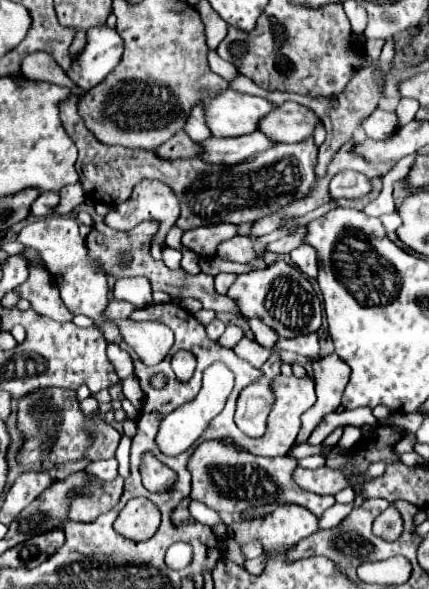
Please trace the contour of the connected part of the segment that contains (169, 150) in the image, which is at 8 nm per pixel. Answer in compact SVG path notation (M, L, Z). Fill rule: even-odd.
M177 132L171 140L161 144L153 152L163 160L173 160L173 158L193 158L199 154L199 150L201 150L199 144L193 142L185 132Z

